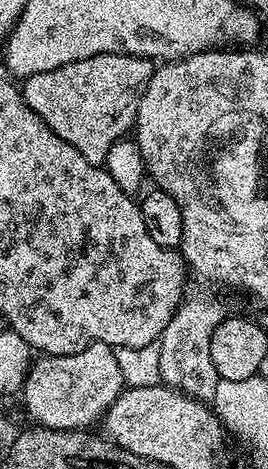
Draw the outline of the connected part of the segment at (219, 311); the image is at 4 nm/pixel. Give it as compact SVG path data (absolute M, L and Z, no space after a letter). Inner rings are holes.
M192 292L185 296L170 323L166 323L158 342L158 367L163 384L179 389L187 397L194 397L197 401L211 402L220 376L218 371L214 371L214 359L210 359L210 339L214 339L214 331L218 331L218 323L222 323L225 316L226 310L218 298L211 297L208 293Z

